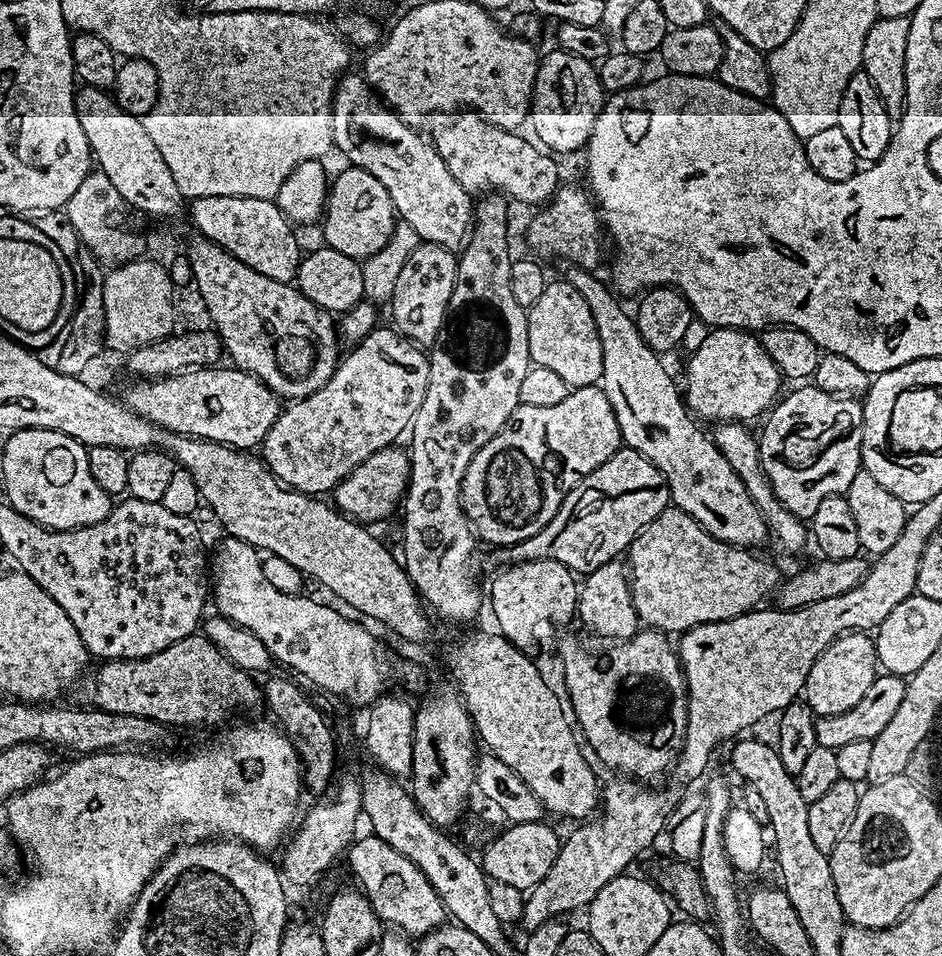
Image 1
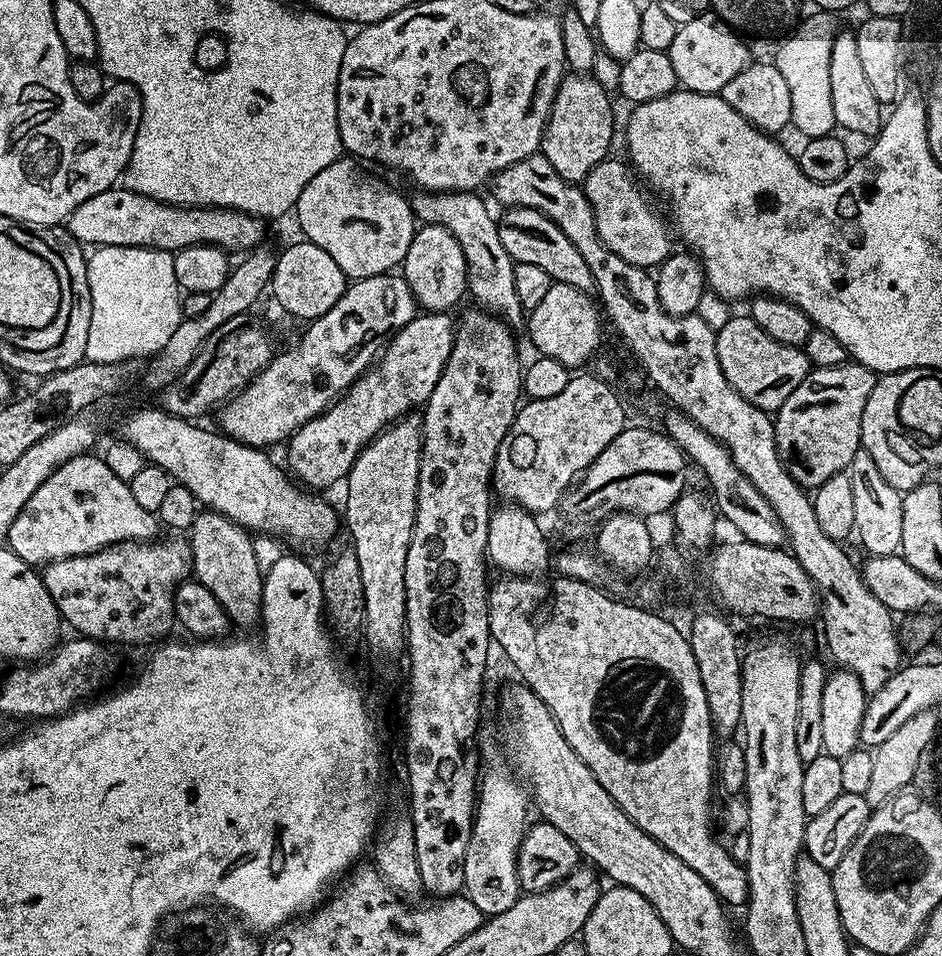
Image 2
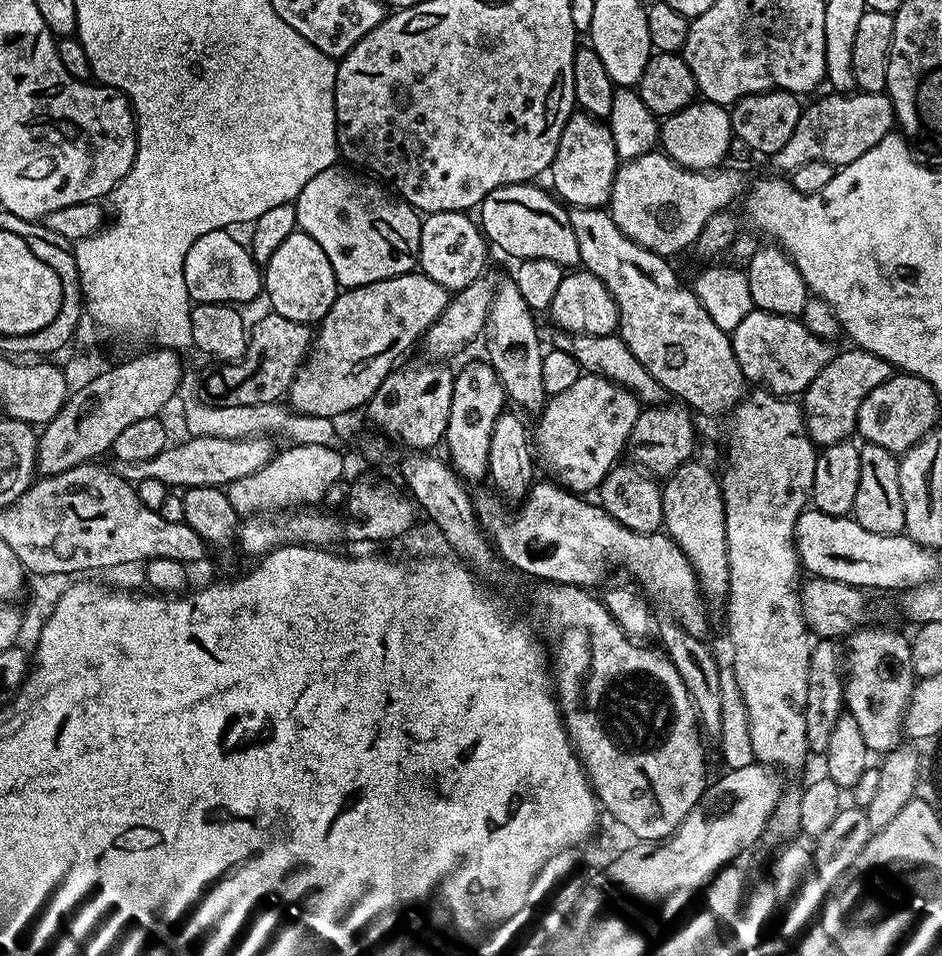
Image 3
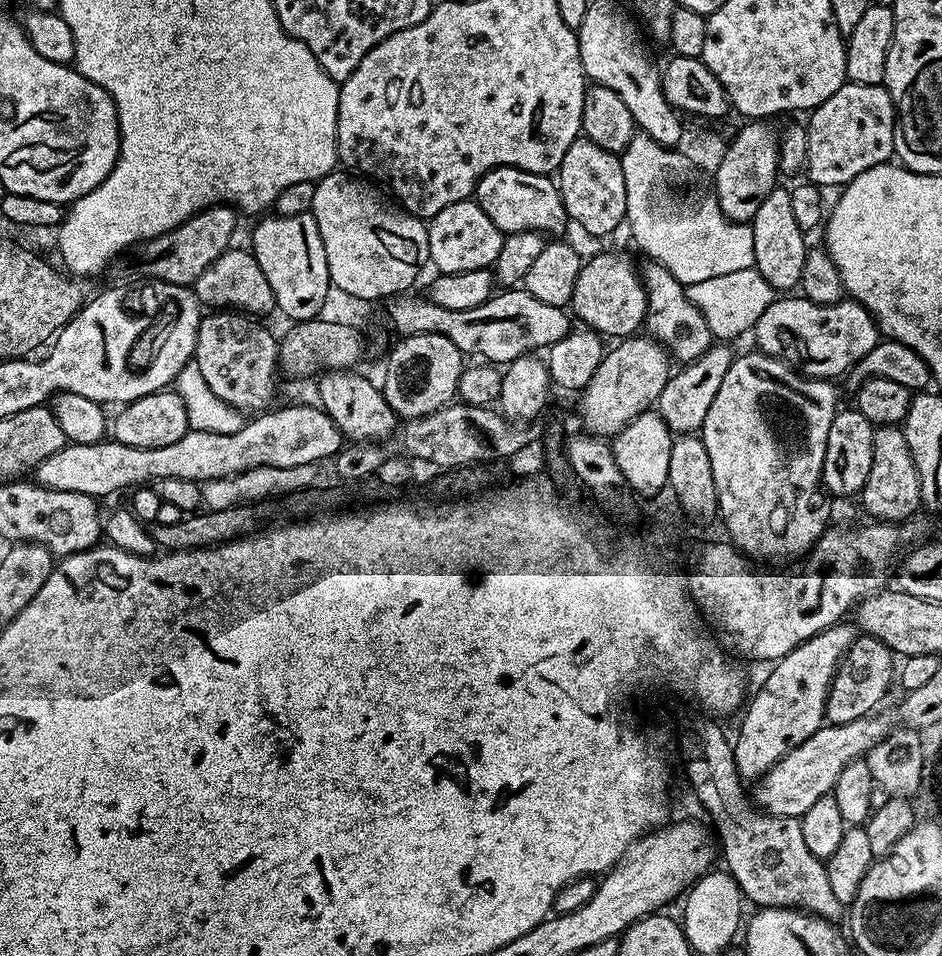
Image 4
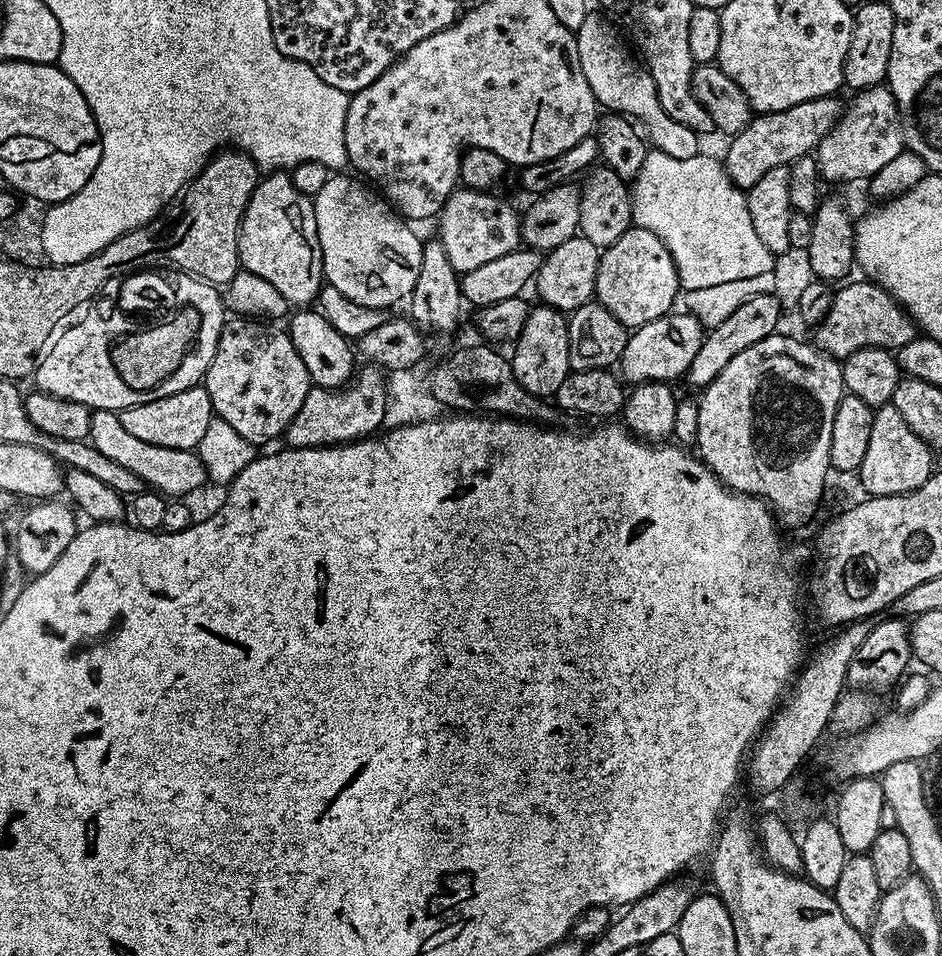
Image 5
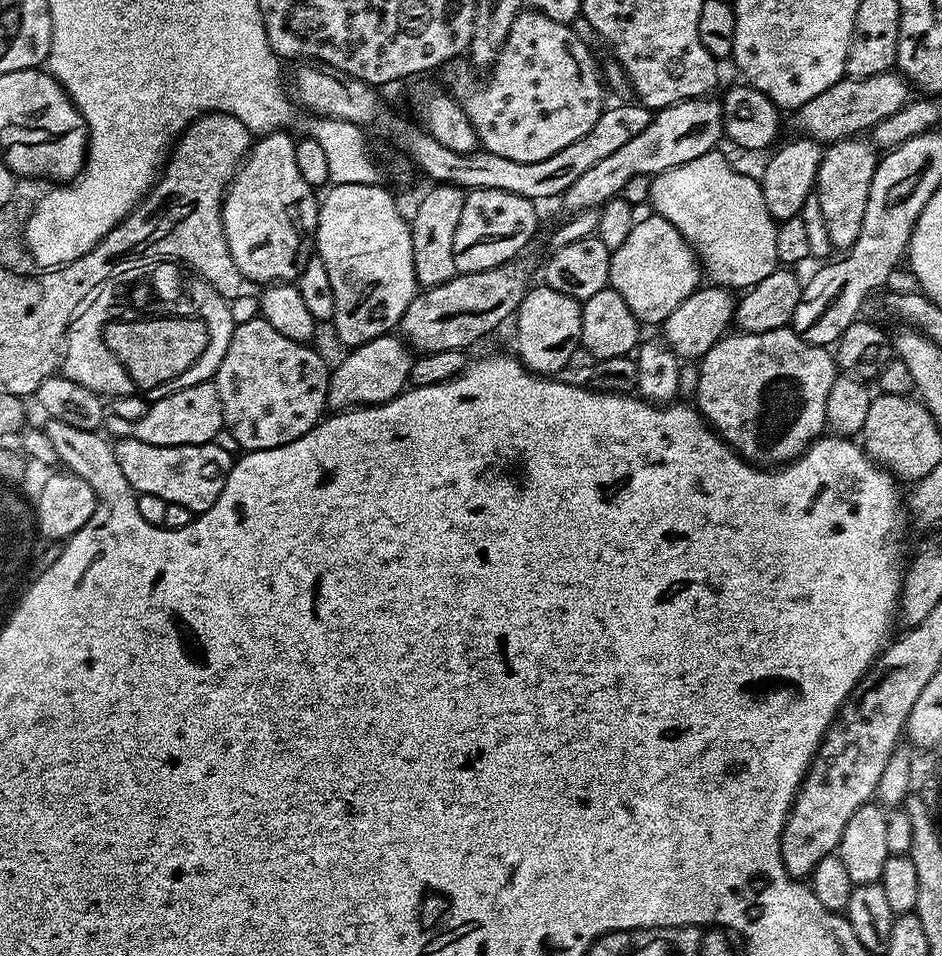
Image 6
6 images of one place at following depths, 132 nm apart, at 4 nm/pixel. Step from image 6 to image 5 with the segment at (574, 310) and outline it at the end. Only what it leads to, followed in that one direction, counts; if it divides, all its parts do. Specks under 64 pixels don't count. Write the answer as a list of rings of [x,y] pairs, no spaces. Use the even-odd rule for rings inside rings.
[[[533,307],[525,318],[524,329],[520,331],[519,336],[514,341],[516,349],[513,350],[512,354],[510,353],[510,361],[514,378],[518,380],[528,394],[541,398],[552,398],[555,397],[562,380],[570,373],[568,366],[568,321],[565,313],[558,312],[555,308],[539,307]]]

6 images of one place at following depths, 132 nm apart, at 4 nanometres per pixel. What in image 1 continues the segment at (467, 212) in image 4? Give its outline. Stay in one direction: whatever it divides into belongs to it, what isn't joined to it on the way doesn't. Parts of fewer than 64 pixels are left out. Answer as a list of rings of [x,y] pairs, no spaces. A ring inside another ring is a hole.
[[[423,242],[407,258],[406,264],[399,271],[390,301],[391,323],[407,340],[413,340],[421,346],[431,346],[439,341],[448,313],[450,294],[454,290],[457,259],[457,253],[451,247]]]

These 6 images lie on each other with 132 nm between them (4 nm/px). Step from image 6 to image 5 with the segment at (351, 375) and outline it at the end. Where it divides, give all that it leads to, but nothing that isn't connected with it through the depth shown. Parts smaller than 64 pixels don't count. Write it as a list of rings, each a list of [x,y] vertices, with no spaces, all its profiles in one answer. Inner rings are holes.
[[[364,366],[347,386],[333,390],[330,388],[309,387],[306,402],[293,414],[286,425],[289,449],[293,448],[333,448],[336,444],[350,444],[373,435],[383,422],[386,407],[384,393],[385,377],[381,369]]]

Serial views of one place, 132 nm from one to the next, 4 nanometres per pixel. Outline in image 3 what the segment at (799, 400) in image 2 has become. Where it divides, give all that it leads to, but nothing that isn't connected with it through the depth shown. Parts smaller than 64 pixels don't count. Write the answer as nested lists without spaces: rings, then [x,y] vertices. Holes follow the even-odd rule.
[[[855,346],[849,349],[849,352],[837,351],[826,370],[822,370],[822,374],[818,374],[802,393],[804,425],[808,428],[808,437],[817,446],[845,443],[851,437],[848,435],[856,432],[856,415],[870,390],[894,375],[892,364],[878,358],[878,354],[870,354]]]

